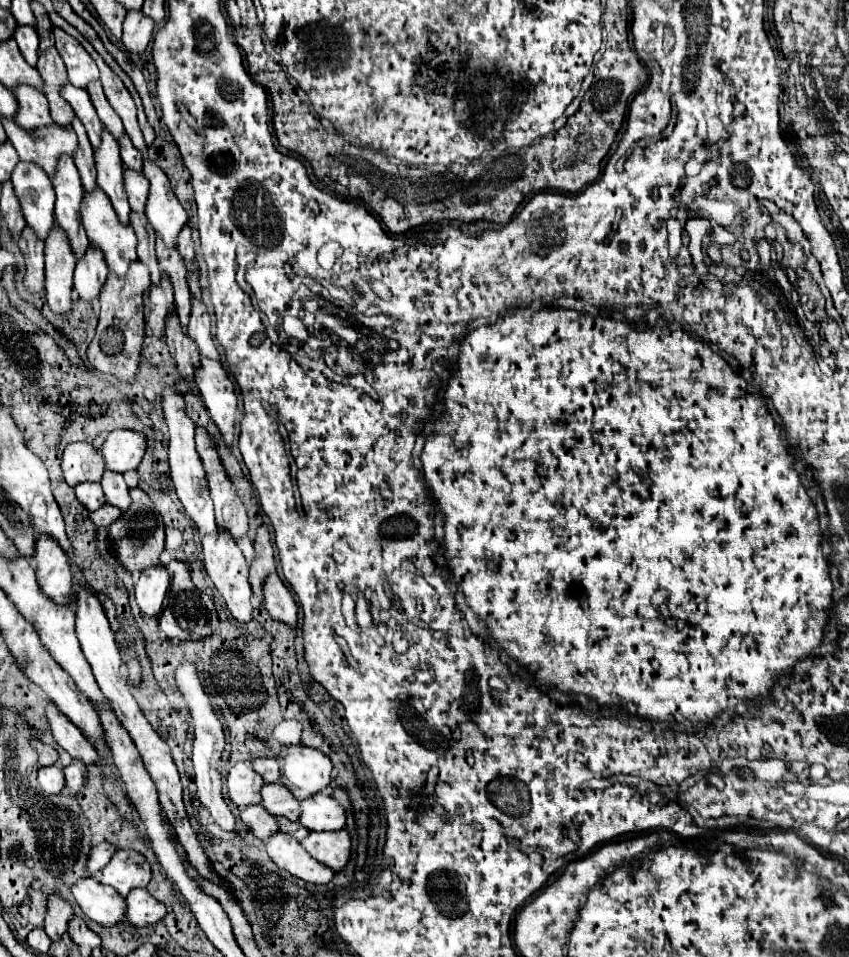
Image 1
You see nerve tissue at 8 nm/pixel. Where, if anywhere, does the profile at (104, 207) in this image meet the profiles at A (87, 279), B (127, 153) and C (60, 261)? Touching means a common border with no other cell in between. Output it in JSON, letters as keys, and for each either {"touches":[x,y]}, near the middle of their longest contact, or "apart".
{"A":{"touches":[102,256]},"B":"apart","C":"apart"}

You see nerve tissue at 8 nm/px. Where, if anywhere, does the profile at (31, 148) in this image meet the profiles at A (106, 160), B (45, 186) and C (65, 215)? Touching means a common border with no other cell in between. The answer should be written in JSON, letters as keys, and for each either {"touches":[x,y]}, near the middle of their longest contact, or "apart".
{"A":"apart","B":{"touches":[40,167]},"C":{"touches":[58,162]}}

